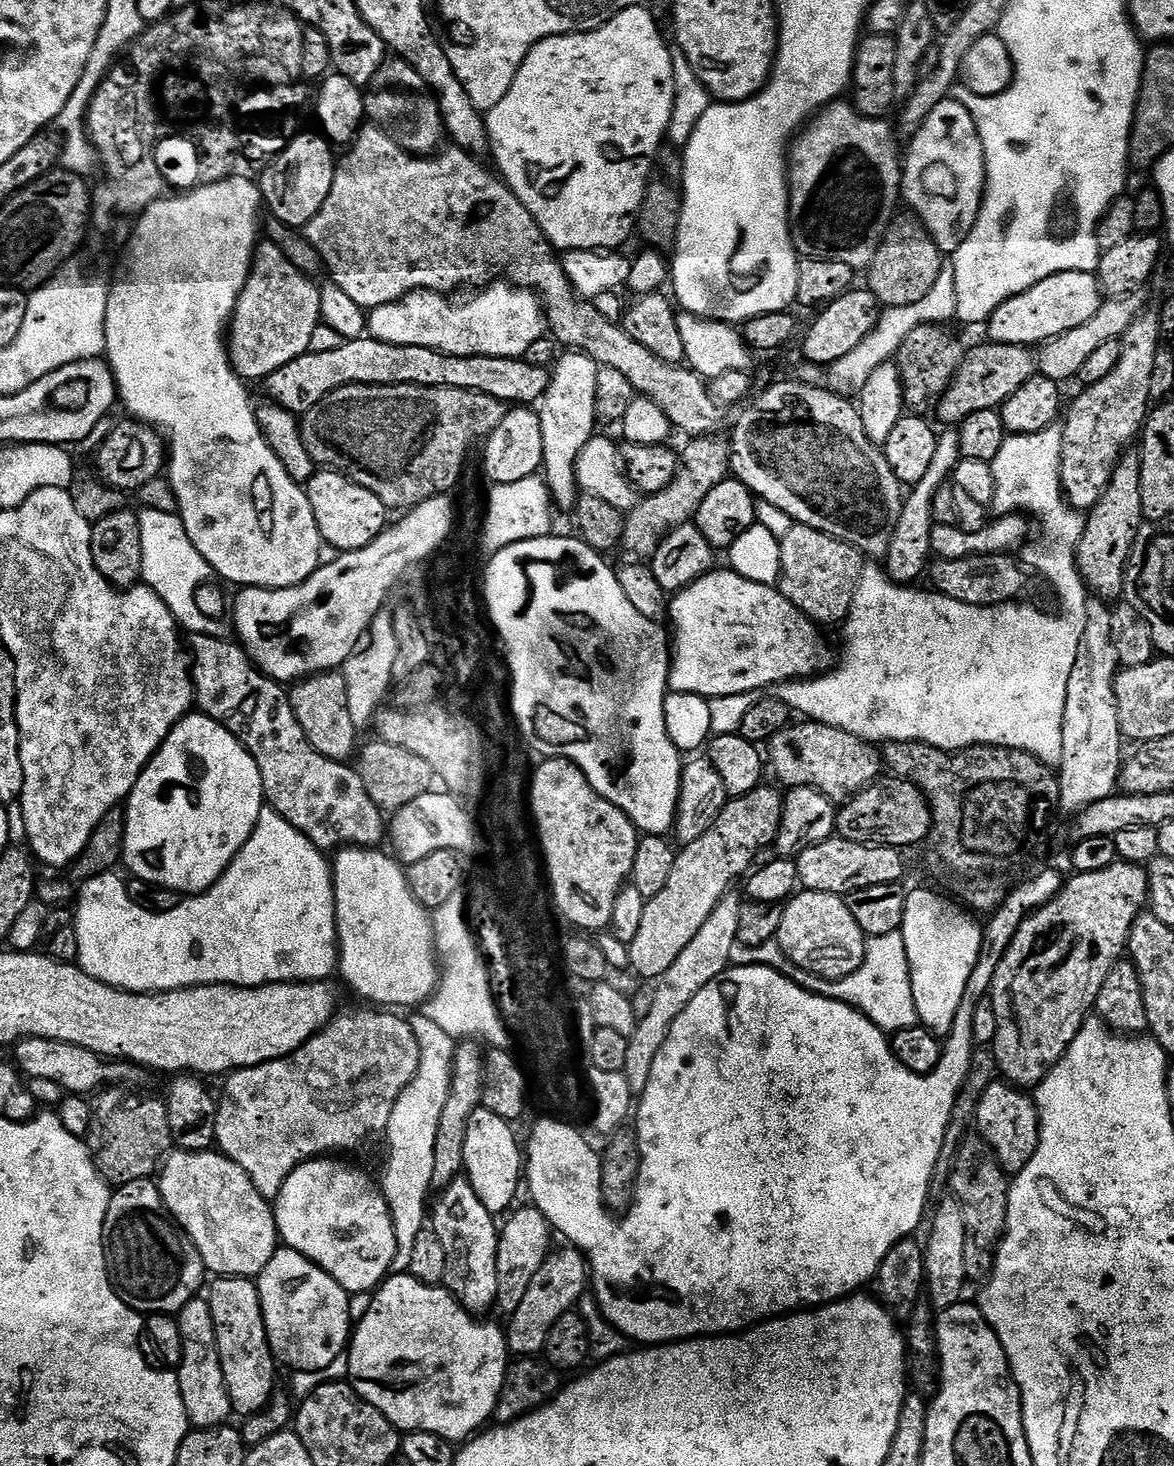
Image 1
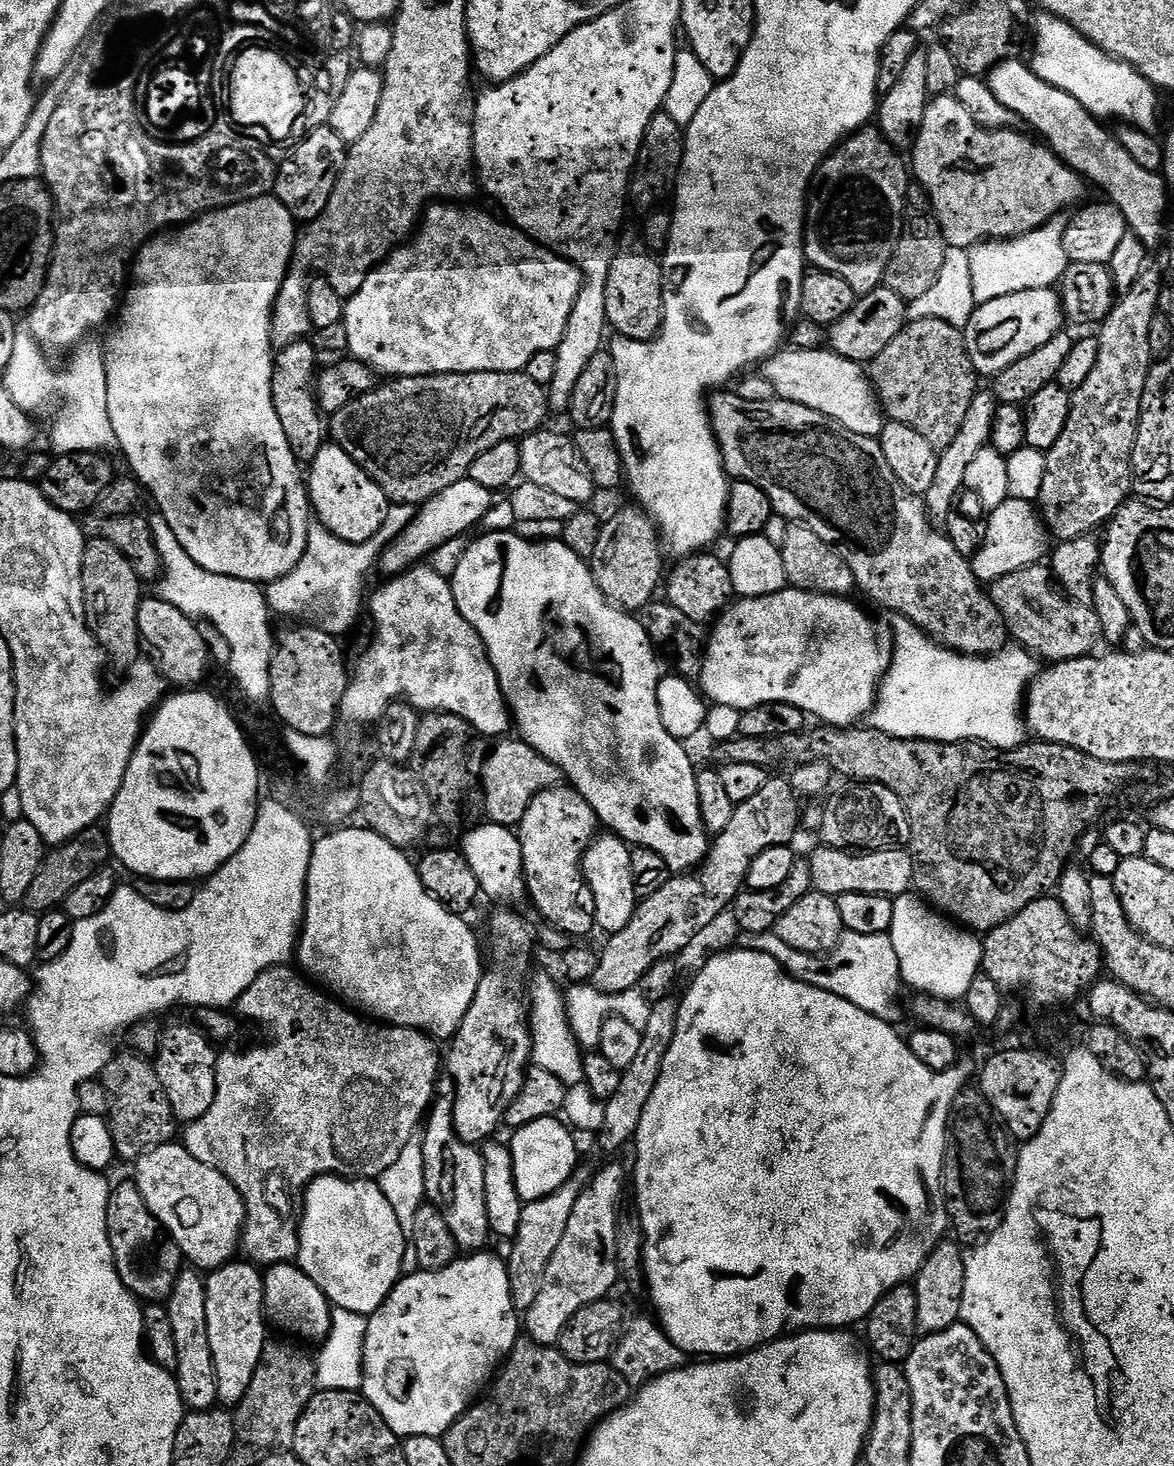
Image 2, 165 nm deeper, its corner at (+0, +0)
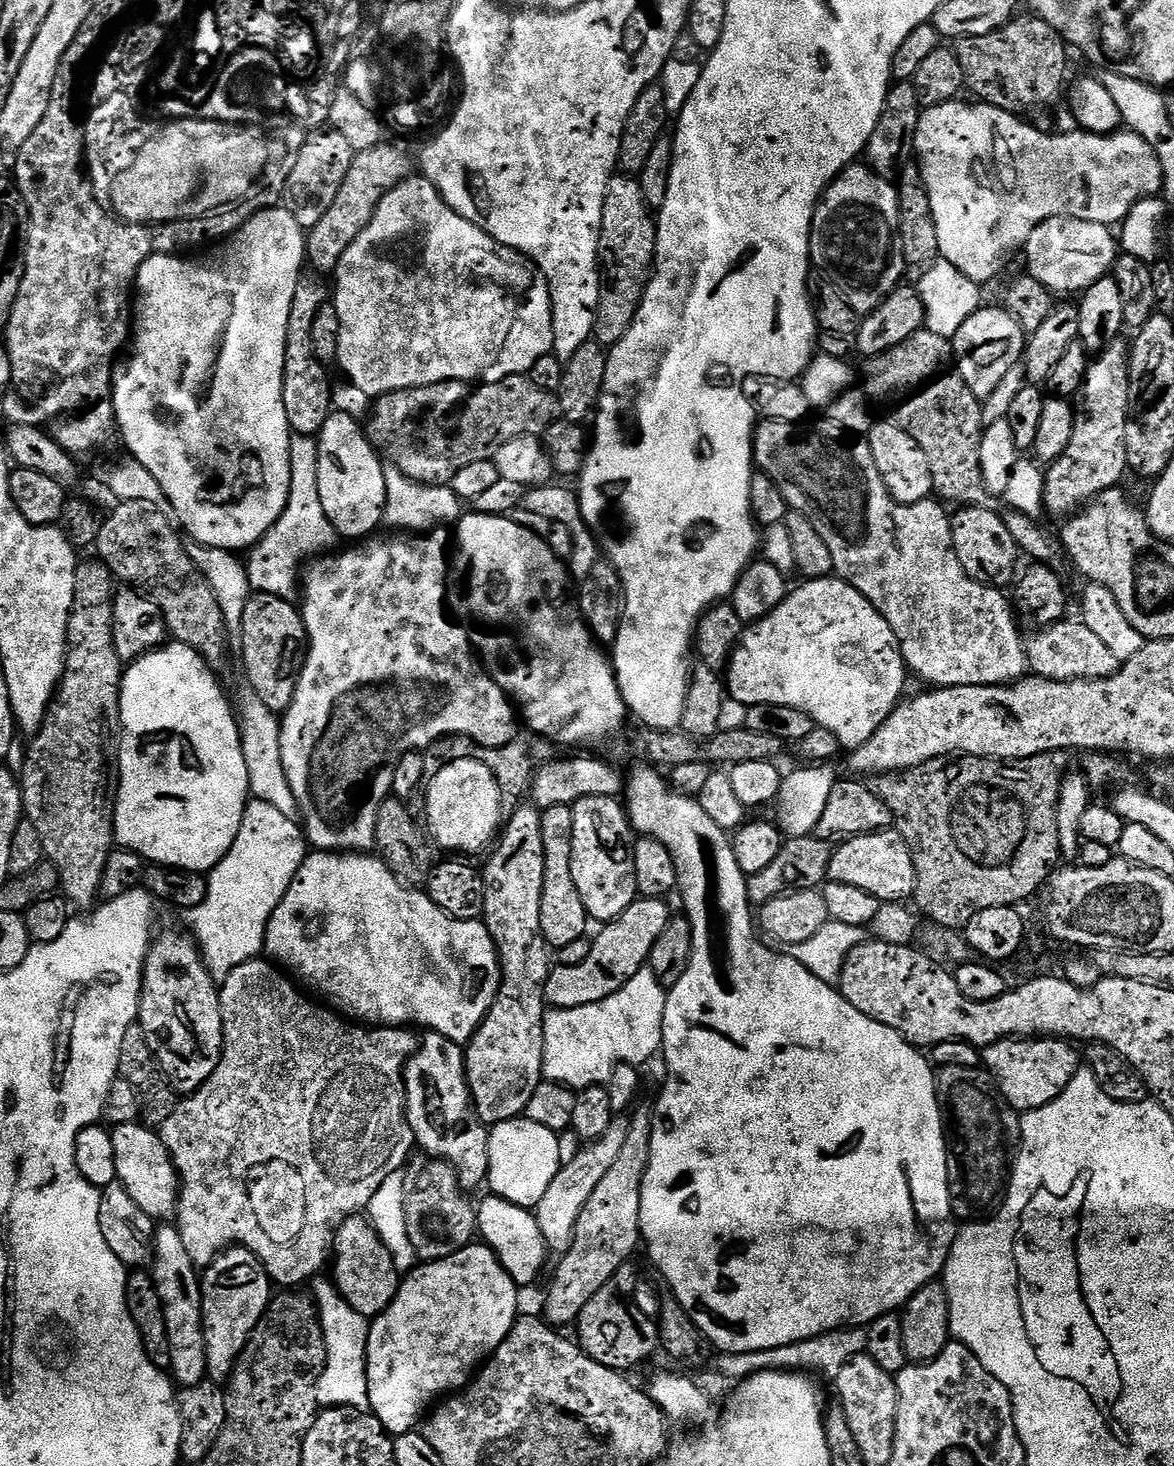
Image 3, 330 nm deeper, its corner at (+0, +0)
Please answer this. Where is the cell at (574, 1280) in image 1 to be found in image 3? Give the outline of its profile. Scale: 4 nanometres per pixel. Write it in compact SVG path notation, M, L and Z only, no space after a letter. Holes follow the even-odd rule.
M640 1112L636 1116L636 1121L631 1121L626 1143L622 1145L622 1150L615 1160L614 1166L602 1177L602 1182L598 1182L598 1187L594 1189L594 1194L590 1194L590 1202L582 1206L582 1214L578 1214L578 1226L574 1230L574 1242L565 1256L559 1257L556 1273L552 1276L552 1285L548 1288L548 1297L544 1300L543 1319L557 1329L564 1330L564 1327L575 1325L580 1319L582 1310L606 1282L616 1279L616 1272L622 1265L629 1263L633 1259L632 1251L636 1247L641 1247L642 1233L640 1230L640 1195L642 1194L642 1182L646 1174L646 1166L650 1162L650 1138L652 1137L652 1117L653 1113Z

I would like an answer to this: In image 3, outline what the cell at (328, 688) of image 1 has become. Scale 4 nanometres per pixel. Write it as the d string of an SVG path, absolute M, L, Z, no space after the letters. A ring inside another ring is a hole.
M272 594L249 595L246 610L242 610L242 622L238 633L240 652L244 655L244 672L248 675L251 691L265 704L286 706L296 689L296 677L308 657L308 635L304 617L291 600L283 600Z

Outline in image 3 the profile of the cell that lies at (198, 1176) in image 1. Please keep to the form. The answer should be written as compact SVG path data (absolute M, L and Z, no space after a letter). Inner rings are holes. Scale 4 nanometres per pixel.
M143 1123L117 1124L111 1129L114 1142L114 1162L119 1183L142 1206L146 1215L156 1222L168 1222L175 1217L178 1199L178 1177L172 1156L160 1141L159 1131Z

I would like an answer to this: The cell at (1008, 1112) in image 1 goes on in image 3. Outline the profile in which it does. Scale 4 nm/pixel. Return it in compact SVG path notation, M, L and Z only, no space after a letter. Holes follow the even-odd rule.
M1013 1038L983 1049L982 1064L990 1073L999 1095L1017 1113L1033 1112L1058 1098L1074 1078L1082 1060L1064 1038Z

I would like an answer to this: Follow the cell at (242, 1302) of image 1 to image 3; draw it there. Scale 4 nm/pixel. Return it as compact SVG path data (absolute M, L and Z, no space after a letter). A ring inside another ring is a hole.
M228 1246L217 1255L213 1264L203 1269L202 1310L206 1338L207 1379L213 1384L227 1385L234 1366L262 1314L274 1295L274 1285L264 1263L245 1246Z

